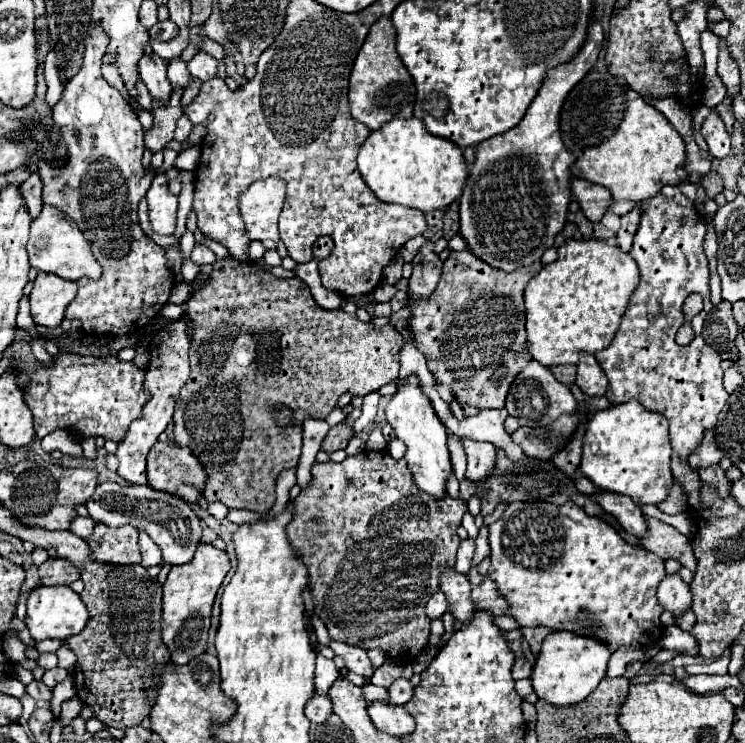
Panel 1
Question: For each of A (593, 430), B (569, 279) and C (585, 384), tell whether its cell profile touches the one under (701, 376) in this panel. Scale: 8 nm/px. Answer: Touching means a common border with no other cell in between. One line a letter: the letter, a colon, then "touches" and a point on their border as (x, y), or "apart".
A: touches (652, 412)
B: touches (628, 303)
C: touches (603, 371)

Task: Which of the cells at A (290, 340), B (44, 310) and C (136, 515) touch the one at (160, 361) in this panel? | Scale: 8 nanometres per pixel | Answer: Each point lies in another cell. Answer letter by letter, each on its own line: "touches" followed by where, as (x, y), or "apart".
A: touches (189, 369)
B: apart
C: touches (139, 484)

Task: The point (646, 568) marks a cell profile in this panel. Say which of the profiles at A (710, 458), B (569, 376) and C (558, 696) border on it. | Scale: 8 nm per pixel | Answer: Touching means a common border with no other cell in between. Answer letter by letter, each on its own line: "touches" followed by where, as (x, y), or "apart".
A: apart
B: apart
C: touches (585, 636)

